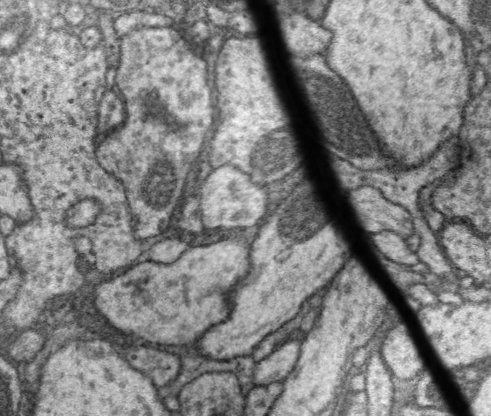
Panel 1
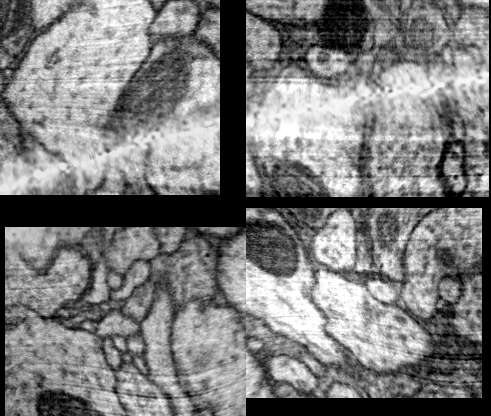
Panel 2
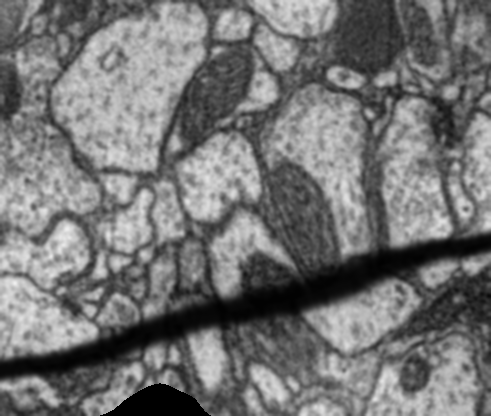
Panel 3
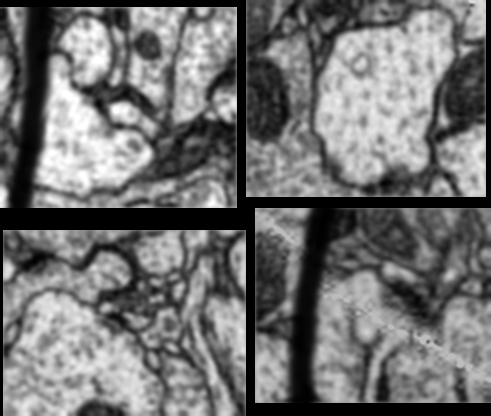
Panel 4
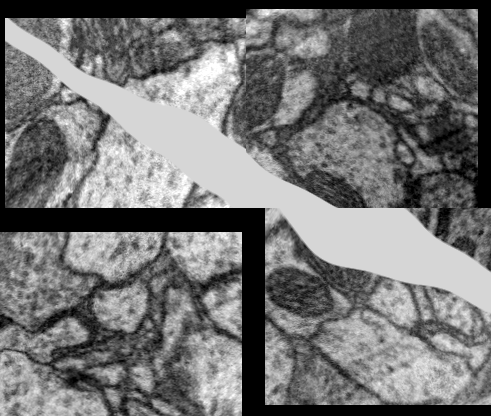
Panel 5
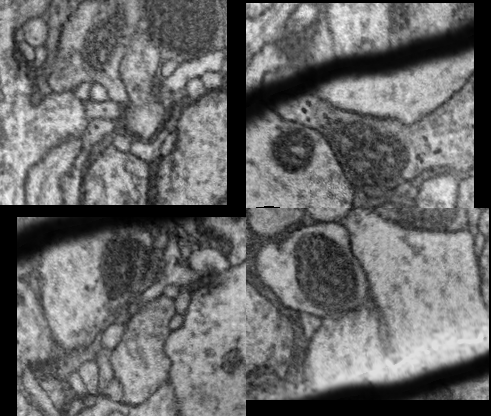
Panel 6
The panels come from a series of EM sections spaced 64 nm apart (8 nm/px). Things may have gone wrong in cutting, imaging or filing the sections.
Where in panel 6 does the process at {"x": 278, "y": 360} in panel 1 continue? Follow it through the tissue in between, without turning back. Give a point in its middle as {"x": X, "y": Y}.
{"x": 435, "y": 199}

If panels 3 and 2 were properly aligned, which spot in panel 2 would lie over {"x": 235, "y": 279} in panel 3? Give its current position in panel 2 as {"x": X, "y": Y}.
{"x": 243, "y": 271}

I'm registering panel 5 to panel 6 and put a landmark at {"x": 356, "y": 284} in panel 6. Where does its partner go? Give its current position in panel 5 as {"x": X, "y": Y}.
{"x": 239, "y": 115}

